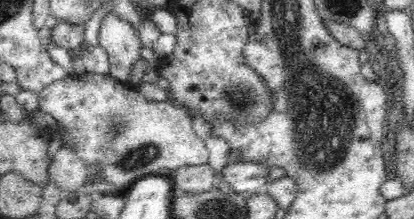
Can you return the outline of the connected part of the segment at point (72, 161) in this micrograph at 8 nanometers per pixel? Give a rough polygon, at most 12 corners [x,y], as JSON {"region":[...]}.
{"region":[[60,148],[48,176],[62,194],[83,192],[89,181],[86,165]]}

